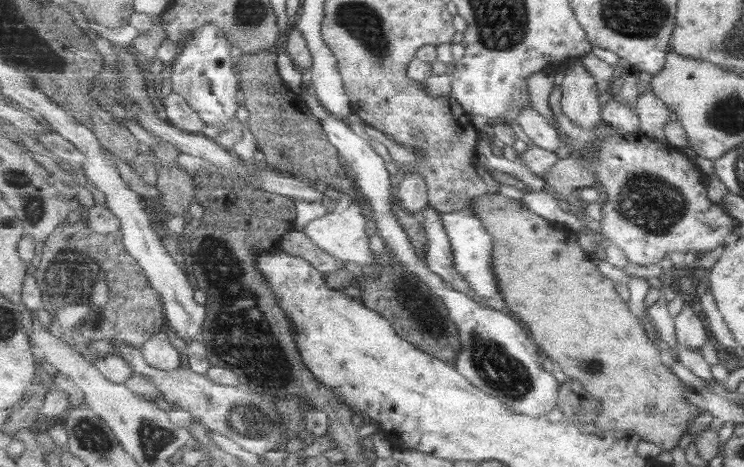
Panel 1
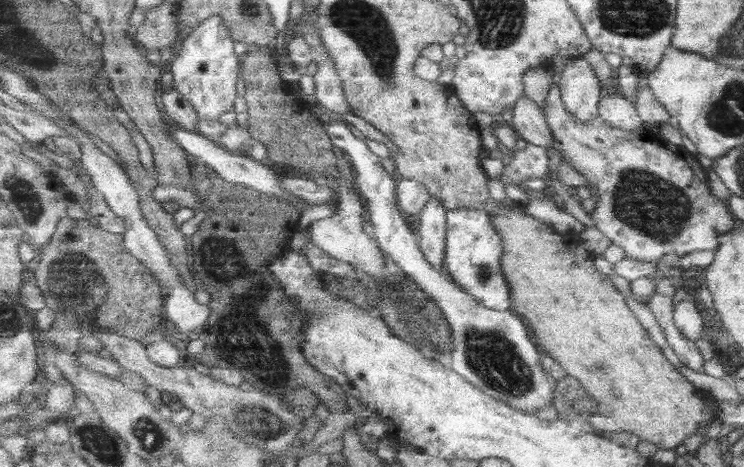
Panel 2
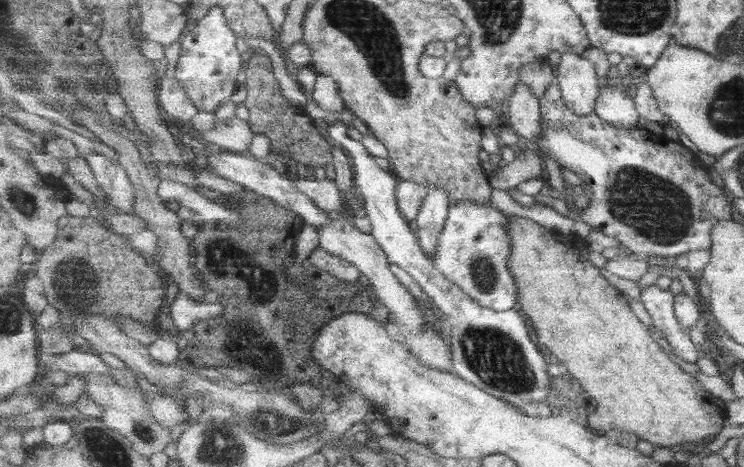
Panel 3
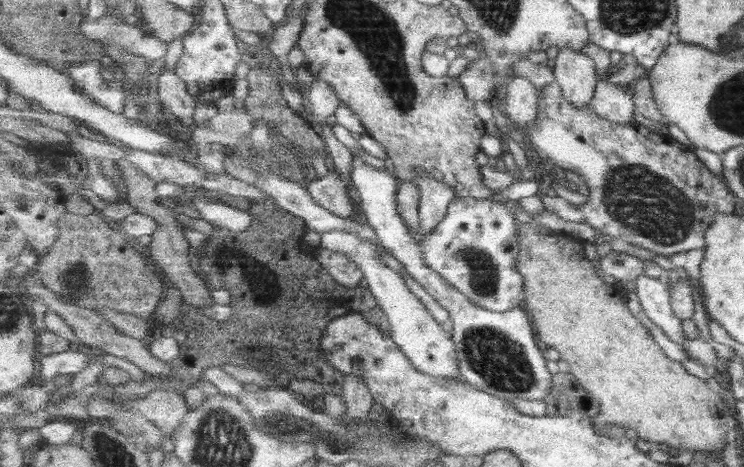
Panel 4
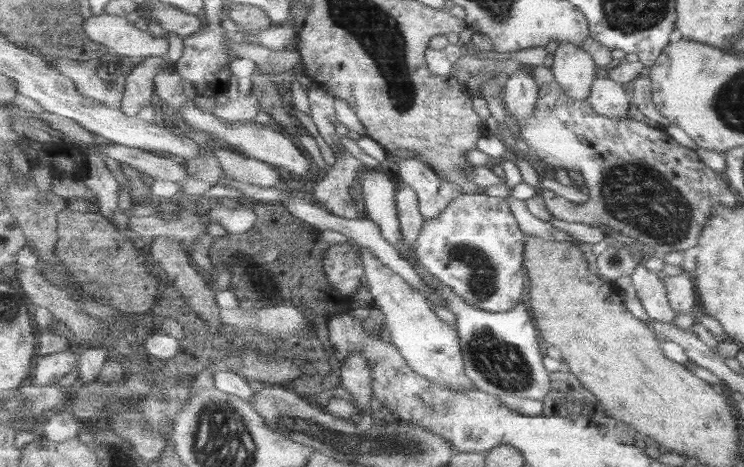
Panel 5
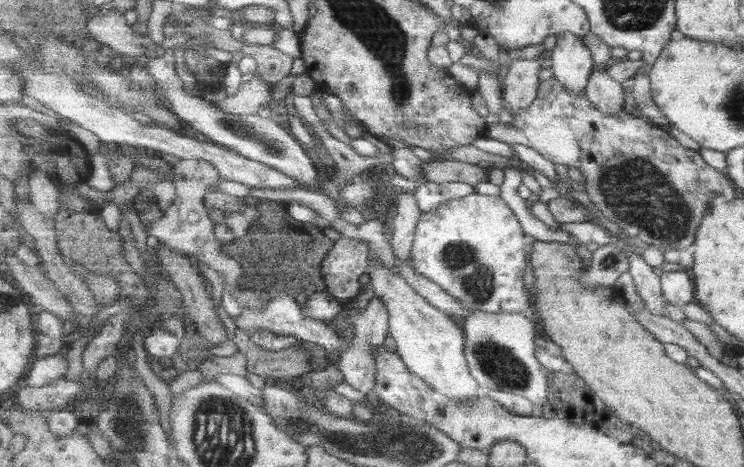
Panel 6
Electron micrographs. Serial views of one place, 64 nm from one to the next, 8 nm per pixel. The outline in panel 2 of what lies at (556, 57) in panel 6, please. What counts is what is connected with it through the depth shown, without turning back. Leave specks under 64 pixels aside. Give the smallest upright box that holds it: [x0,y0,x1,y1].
[558,57,605,122]

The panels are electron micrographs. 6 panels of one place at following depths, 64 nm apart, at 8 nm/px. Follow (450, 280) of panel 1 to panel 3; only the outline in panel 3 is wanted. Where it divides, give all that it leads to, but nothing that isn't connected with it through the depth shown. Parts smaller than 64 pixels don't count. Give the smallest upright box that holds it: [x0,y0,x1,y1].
[414,187,450,259]

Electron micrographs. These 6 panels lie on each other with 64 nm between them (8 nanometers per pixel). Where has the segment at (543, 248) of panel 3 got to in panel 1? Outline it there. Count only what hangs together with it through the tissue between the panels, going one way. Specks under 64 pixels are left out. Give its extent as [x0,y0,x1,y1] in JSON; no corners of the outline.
[469,193,698,451]

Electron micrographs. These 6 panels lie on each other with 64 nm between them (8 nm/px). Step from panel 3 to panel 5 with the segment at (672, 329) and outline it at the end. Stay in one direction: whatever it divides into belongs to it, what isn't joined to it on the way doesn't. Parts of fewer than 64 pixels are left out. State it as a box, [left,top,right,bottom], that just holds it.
[631,263,676,323]

